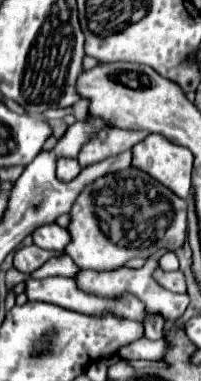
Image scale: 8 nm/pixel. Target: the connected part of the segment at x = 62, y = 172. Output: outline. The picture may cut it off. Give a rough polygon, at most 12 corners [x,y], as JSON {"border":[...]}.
{"border":[[59,158],[57,178],[71,182],[81,172],[75,158]]}

